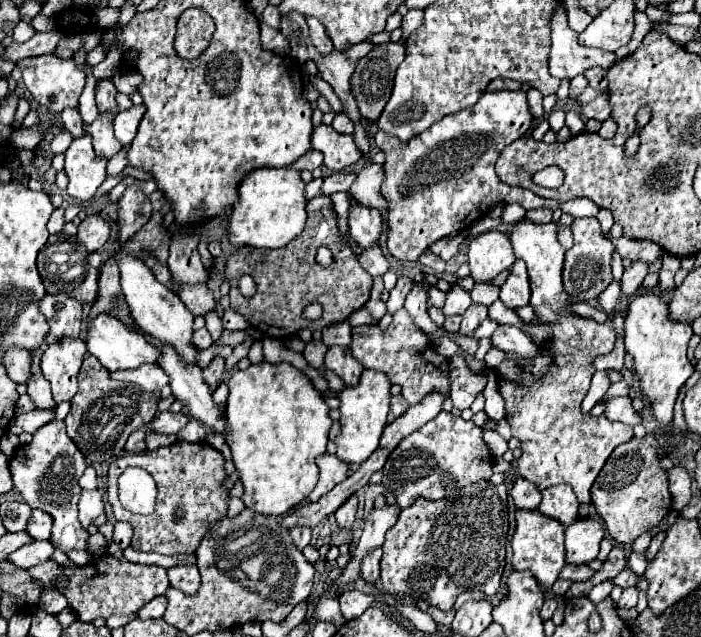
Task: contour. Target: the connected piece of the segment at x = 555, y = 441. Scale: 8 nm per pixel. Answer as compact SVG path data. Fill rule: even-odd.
M522 217L510 231L510 243L514 255L528 267L532 287L530 305L536 311L532 323L554 323L550 341L540 347L532 361L508 353L502 365L496 367L500 393L506 401L506 421L512 427L512 435L522 441L518 471L540 491L544 487L568 483L580 503L590 503L590 487L606 459L620 443L632 439L632 429L626 429L624 423L610 421L604 415L584 415L580 409L594 375L594 357L606 355L614 347L614 321L608 319L608 323L600 325L568 309L570 295L562 287L564 247L558 241L556 223L532 223L528 217Z

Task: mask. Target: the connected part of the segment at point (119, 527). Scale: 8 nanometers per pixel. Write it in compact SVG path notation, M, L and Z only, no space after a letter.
M116 523L114 525L114 541L120 545L120 549L128 549L132 543L132 525L130 523Z

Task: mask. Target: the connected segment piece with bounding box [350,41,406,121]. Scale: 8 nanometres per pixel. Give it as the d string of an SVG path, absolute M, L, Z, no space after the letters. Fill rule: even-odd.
M384 43L384 45L376 45L366 57L362 57L352 73L352 79L350 79L350 87L352 87L352 95L356 97L358 101L358 107L360 107L360 113L364 119L378 119L378 115L382 113L390 93L392 93L392 83L394 83L394 73L398 69L398 65L404 61L406 57L406 51L404 51L404 45L402 43Z

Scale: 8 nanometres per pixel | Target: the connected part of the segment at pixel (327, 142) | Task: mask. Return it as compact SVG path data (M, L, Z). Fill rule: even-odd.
M318 125L312 131L312 149L324 155L324 165L332 171L342 171L360 159L352 135L336 133L330 125Z

